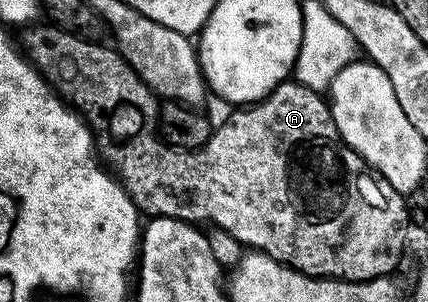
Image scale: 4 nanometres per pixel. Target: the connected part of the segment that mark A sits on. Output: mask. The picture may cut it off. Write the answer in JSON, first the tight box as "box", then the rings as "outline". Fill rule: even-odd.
{"box":[21,22,409,280],"outline":[[[36,22],[36,23],[34,23],[34,24],[32,24],[32,25],[30,25],[30,26],[27,26],[27,27],[24,27],[24,28],[23,28],[23,29],[22,29],[22,32],[23,32],[23,44],[22,44],[22,40],[21,40],[21,48],[22,48],[22,51],[23,51],[23,52],[24,52],[24,53],[25,53],[25,55],[26,55],[26,57],[27,57],[27,59],[28,59],[28,60],[30,60],[30,61],[31,61],[31,63],[32,63],[32,64],[34,64],[34,66],[35,66],[35,68],[36,68],[36,70],[38,70],[38,72],[39,72],[39,73],[41,73],[41,74],[42,74],[42,76],[43,76],[43,78],[44,78],[44,80],[46,80],[46,81],[47,81],[47,83],[48,83],[48,84],[50,84],[50,85],[51,85],[51,87],[52,87],[52,89],[54,89],[54,91],[56,91],[56,92],[58,92],[58,93],[59,93],[59,95],[60,95],[60,97],[61,97],[61,99],[62,99],[62,101],[63,101],[63,103],[64,103],[64,104],[66,104],[66,105],[68,105],[68,106],[74,106],[74,107],[75,107],[75,108],[76,108],[76,109],[77,109],[77,111],[78,111],[78,113],[79,113],[79,115],[80,115],[80,116],[82,116],[82,117],[83,117],[83,119],[84,119],[84,121],[85,121],[85,123],[86,123],[86,125],[87,125],[87,127],[88,127],[88,128],[90,128],[90,130],[91,130],[91,135],[92,135],[92,137],[93,137],[93,139],[94,139],[94,142],[95,142],[95,146],[96,146],[96,149],[97,149],[97,155],[98,155],[98,157],[99,157],[99,159],[100,159],[100,161],[102,161],[102,163],[103,163],[103,164],[104,164],[104,165],[106,165],[106,167],[107,167],[107,168],[108,168],[108,169],[110,169],[110,171],[111,171],[111,172],[112,172],[112,173],[114,173],[114,175],[115,175],[115,176],[116,176],[116,177],[119,177],[119,178],[123,178],[123,175],[125,175],[125,174],[126,174],[126,172],[127,172],[127,180],[126,180],[126,179],[125,179],[125,187],[126,187],[126,190],[127,190],[127,192],[128,192],[128,193],[129,193],[129,194],[130,194],[130,198],[131,198],[131,200],[132,200],[132,202],[134,202],[134,204],[135,204],[135,206],[136,206],[136,208],[138,208],[138,209],[139,209],[139,211],[140,211],[140,213],[141,213],[141,214],[142,214],[142,215],[145,215],[145,216],[146,216],[146,217],[149,217],[149,218],[154,218],[154,217],[156,217],[156,216],[167,216],[167,217],[173,217],[173,218],[175,218],[175,219],[177,219],[177,220],[183,220],[183,221],[185,221],[185,222],[187,222],[187,223],[192,223],[192,224],[194,224],[194,225],[196,225],[196,226],[203,226],[203,223],[206,223],[206,224],[205,224],[205,225],[207,225],[207,226],[210,226],[210,227],[212,227],[212,228],[220,228],[220,229],[221,229],[221,230],[225,230],[225,231],[227,231],[227,232],[228,232],[228,233],[229,233],[229,235],[232,235],[232,236],[233,236],[233,238],[235,238],[235,239],[236,239],[236,240],[237,240],[237,242],[238,242],[238,243],[239,243],[239,244],[241,244],[241,245],[242,245],[242,246],[246,246],[246,247],[247,247],[247,248],[248,248],[248,249],[251,249],[251,250],[254,250],[254,251],[257,251],[257,252],[264,252],[264,253],[265,253],[265,254],[269,254],[269,255],[270,255],[270,256],[272,256],[272,257],[273,257],[273,258],[274,258],[274,260],[279,260],[279,261],[281,261],[281,263],[282,263],[282,264],[288,264],[288,266],[289,266],[289,267],[290,267],[290,268],[295,268],[295,269],[296,269],[296,270],[297,270],[297,271],[298,271],[298,272],[304,272],[304,273],[305,273],[305,274],[309,274],[309,275],[310,275],[310,276],[328,276],[328,277],[329,277],[329,279],[330,279],[330,280],[376,280],[376,278],[377,278],[377,277],[378,277],[378,276],[391,276],[391,275],[392,275],[392,273],[394,273],[394,271],[393,271],[393,270],[394,270],[394,268],[395,268],[395,267],[397,267],[397,266],[398,266],[398,264],[399,264],[399,259],[401,259],[401,258],[402,258],[402,256],[403,256],[403,247],[405,247],[405,246],[406,246],[406,244],[407,244],[407,224],[408,224],[408,225],[409,225],[409,204],[408,204],[408,201],[407,201],[407,200],[406,200],[406,199],[405,199],[405,196],[404,196],[404,193],[401,193],[401,192],[398,192],[398,191],[397,191],[397,190],[393,190],[393,186],[389,186],[389,182],[388,182],[388,181],[387,181],[387,180],[384,180],[384,179],[380,179],[380,177],[379,177],[379,176],[378,176],[378,175],[376,175],[376,173],[375,173],[375,172],[374,172],[374,171],[371,171],[371,170],[368,170],[368,168],[369,168],[369,166],[368,166],[368,165],[367,165],[367,164],[366,164],[366,163],[365,163],[365,161],[364,161],[364,160],[363,160],[363,159],[361,159],[361,157],[359,157],[359,156],[358,156],[358,154],[357,154],[357,153],[356,153],[356,152],[355,152],[355,151],[354,151],[354,150],[353,150],[353,149],[351,149],[351,148],[350,148],[350,147],[349,147],[349,145],[347,145],[347,144],[346,144],[346,142],[344,142],[344,141],[343,141],[343,139],[342,139],[342,138],[341,138],[341,134],[340,134],[340,133],[339,133],[339,131],[338,131],[338,130],[337,130],[337,126],[336,126],[336,125],[335,125],[335,123],[334,123],[334,122],[333,122],[333,118],[332,118],[332,117],[331,117],[331,106],[330,106],[330,103],[328,103],[328,101],[327,101],[327,100],[326,100],[326,99],[324,99],[324,97],[323,97],[323,96],[322,96],[322,95],[320,95],[320,93],[317,93],[317,92],[315,92],[315,91],[314,91],[314,90],[312,90],[312,89],[311,89],[311,88],[310,88],[310,87],[309,87],[309,86],[305,86],[305,85],[304,85],[304,84],[300,84],[300,83],[299,83],[299,81],[298,81],[298,80],[296,80],[296,79],[294,79],[294,78],[288,78],[288,79],[286,79],[286,80],[284,80],[284,81],[283,81],[283,83],[282,83],[282,84],[279,84],[279,85],[278,85],[278,86],[277,86],[277,87],[275,87],[275,88],[274,88],[274,90],[272,90],[272,91],[271,91],[271,92],[270,92],[270,94],[268,94],[268,95],[267,95],[267,96],[266,96],[266,97],[265,97],[265,98],[264,98],[264,100],[258,100],[258,101],[257,101],[257,102],[256,102],[256,104],[249,104],[249,105],[246,105],[246,106],[239,106],[239,107],[236,107],[236,108],[235,108],[235,109],[234,109],[234,111],[232,111],[232,112],[235,112],[235,113],[233,113],[233,114],[232,114],[232,116],[231,116],[231,117],[229,117],[229,118],[228,118],[228,120],[227,120],[227,121],[225,121],[225,122],[224,122],[224,124],[223,124],[223,125],[221,125],[221,126],[220,126],[220,128],[219,128],[219,125],[218,125],[218,127],[216,127],[216,128],[215,128],[215,129],[214,129],[214,131],[212,131],[212,133],[211,133],[211,137],[209,137],[209,138],[208,138],[208,142],[207,142],[207,144],[206,144],[206,145],[204,145],[204,146],[203,146],[203,147],[201,147],[201,148],[198,148],[198,149],[196,149],[196,150],[195,150],[195,151],[192,151],[192,152],[186,152],[186,151],[179,151],[179,150],[177,150],[177,149],[175,149],[175,148],[173,148],[173,147],[170,147],[170,146],[169,146],[169,145],[168,145],[168,144],[166,144],[166,143],[165,143],[165,141],[163,141],[163,140],[162,140],[162,139],[161,139],[161,138],[160,138],[160,136],[159,136],[159,134],[158,134],[158,133],[157,133],[157,130],[156,130],[156,127],[155,127],[155,126],[154,126],[154,125],[153,125],[153,124],[152,124],[152,123],[151,123],[151,125],[150,125],[150,124],[149,124],[149,123],[147,123],[147,118],[151,118],[151,120],[153,120],[153,119],[156,119],[156,118],[157,118],[157,117],[158,117],[158,109],[159,109],[159,100],[158,100],[158,97],[157,97],[157,96],[156,96],[156,95],[155,95],[155,93],[153,93],[153,91],[152,91],[152,89],[150,89],[150,87],[148,87],[148,85],[146,85],[146,83],[144,83],[144,81],[143,81],[143,80],[142,80],[142,79],[141,79],[141,78],[140,78],[140,77],[139,77],[139,76],[138,76],[138,74],[137,74],[137,73],[136,73],[136,71],[134,71],[134,69],[132,69],[132,68],[131,68],[131,67],[130,67],[130,65],[128,65],[128,64],[127,64],[127,60],[126,60],[126,58],[124,58],[124,57],[123,57],[123,56],[122,56],[122,54],[121,54],[121,53],[120,53],[120,52],[119,52],[119,51],[118,51],[118,50],[116,50],[116,49],[115,49],[115,48],[114,48],[114,47],[111,47],[111,46],[110,46],[110,48],[106,48],[106,46],[105,46],[105,45],[103,45],[103,42],[96,42],[96,41],[93,41],[93,40],[86,40],[86,39],[85,39],[85,38],[84,38],[84,37],[79,37],[79,36],[74,36],[74,34],[73,34],[73,33],[69,33],[69,32],[67,32],[67,31],[66,31],[66,30],[65,30],[65,29],[63,29],[63,28],[61,28],[61,27],[56,27],[56,26],[55,26],[55,24],[53,24],[53,23],[51,23],[51,22]],[[362,176],[363,176],[363,196],[362,196],[362,194],[361,194],[361,193],[359,193],[359,179],[361,179],[361,178],[362,178]]]}

